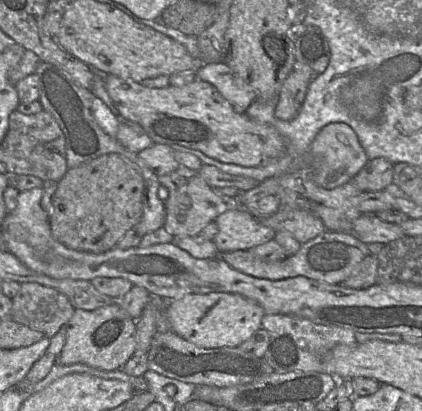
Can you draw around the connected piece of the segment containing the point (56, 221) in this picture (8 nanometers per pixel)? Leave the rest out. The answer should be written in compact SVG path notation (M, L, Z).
M118 153L105 154L68 169L52 196L48 217L52 235L77 251L96 254L109 251L141 221L143 192L144 178L137 166Z

